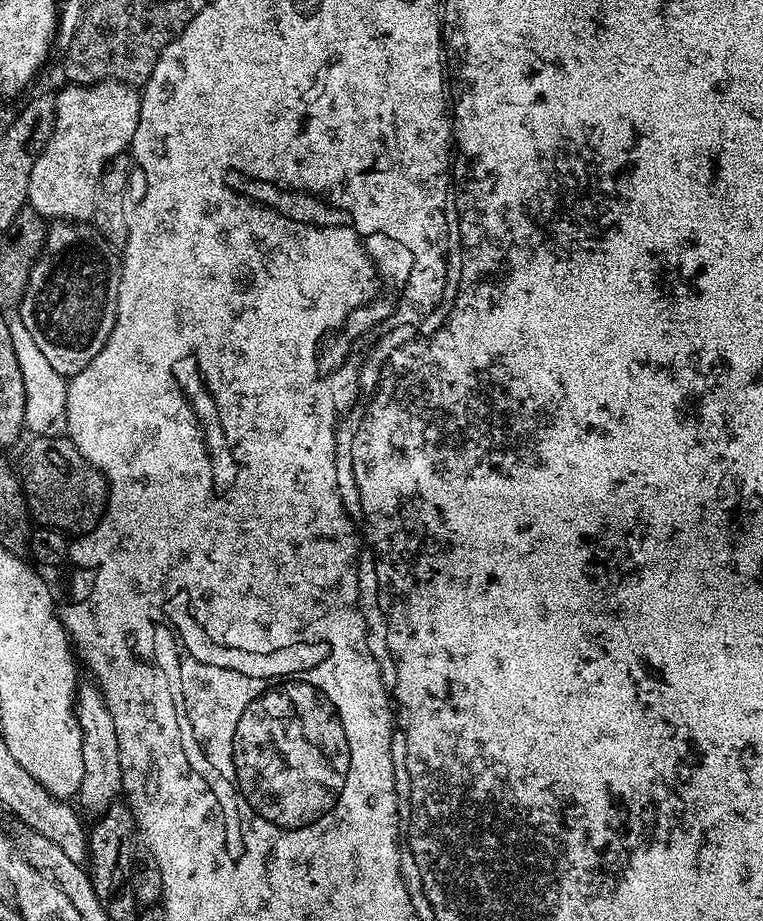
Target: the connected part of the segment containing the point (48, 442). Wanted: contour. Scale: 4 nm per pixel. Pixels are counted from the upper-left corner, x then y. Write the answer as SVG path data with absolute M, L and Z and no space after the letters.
M40 434L32 438L24 452L24 461L18 464L24 500L37 525L59 528L65 534L83 534L104 517L108 507L108 479L78 454L67 435L56 435Z

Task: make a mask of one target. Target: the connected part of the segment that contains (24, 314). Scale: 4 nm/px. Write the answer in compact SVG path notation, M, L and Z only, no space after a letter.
M56 222L47 229L44 238L44 249L40 258L30 270L24 296L20 299L18 314L34 338L34 346L42 350L50 366L58 370L65 378L77 376L106 346L110 330L114 330L116 311L118 310L118 286L120 285L121 257L117 249L99 235L88 222Z

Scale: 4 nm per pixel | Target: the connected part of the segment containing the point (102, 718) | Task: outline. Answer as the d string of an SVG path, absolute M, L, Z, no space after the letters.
M81 683L76 690L76 721L82 734L82 786L78 793L79 807L85 813L93 812L99 814L105 812L112 804L117 803L118 797L122 792L122 762L118 758L118 734L114 730L114 718L110 718L110 710L106 706L104 696L95 683Z

